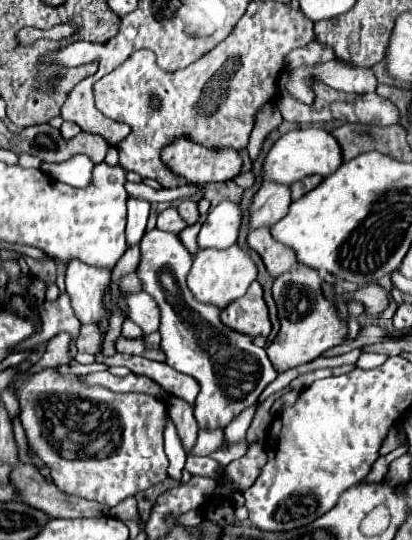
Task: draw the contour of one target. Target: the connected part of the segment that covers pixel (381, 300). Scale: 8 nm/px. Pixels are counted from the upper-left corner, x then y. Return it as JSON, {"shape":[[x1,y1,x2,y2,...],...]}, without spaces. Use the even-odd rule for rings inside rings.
{"shape":[[372,283,368,287,360,287,360,289,352,291,352,293,344,293,342,297,344,297,344,301,354,297,354,299,358,299,358,301,362,301,366,305,366,311,380,313,388,305,388,295,390,295,390,291,386,287,382,287,378,283]]}

